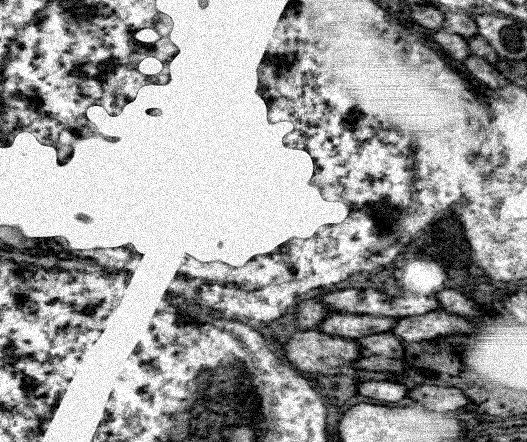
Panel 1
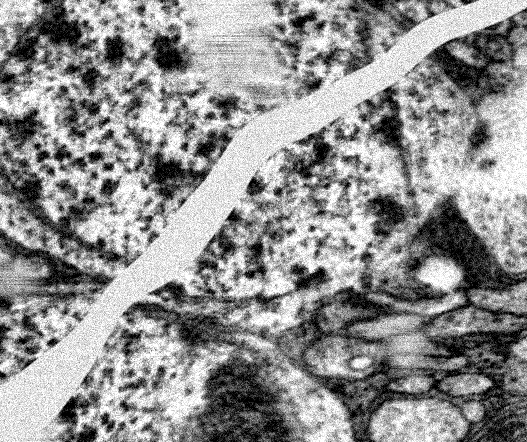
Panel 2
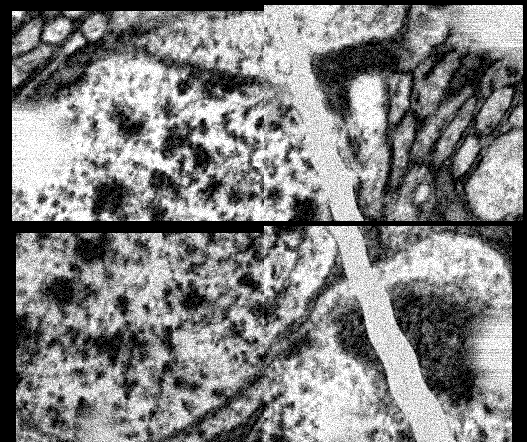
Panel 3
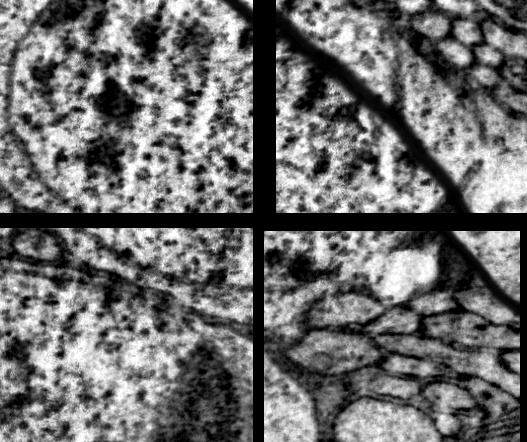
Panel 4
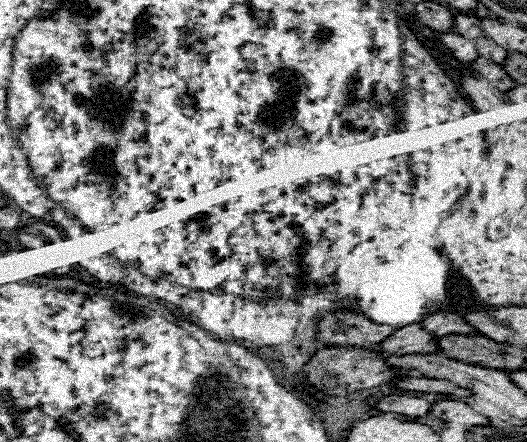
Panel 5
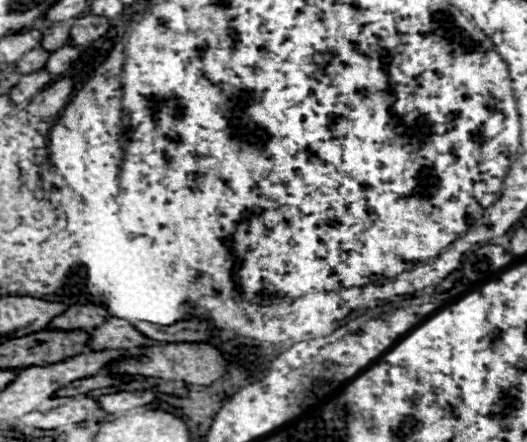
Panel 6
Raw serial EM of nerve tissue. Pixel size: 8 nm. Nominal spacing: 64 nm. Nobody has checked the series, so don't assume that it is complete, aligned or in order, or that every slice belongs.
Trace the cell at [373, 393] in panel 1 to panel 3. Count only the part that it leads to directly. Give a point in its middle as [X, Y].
[466, 155]

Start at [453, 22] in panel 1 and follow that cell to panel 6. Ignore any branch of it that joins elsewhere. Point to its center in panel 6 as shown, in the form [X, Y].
[53, 38]

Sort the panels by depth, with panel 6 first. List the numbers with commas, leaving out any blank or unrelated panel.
6, 5, 4, 3, 2, 1

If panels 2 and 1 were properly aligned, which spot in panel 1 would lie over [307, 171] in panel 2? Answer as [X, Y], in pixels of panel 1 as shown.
[320, 169]

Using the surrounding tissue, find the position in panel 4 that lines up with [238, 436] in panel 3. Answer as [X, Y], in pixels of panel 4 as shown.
[64, 257]

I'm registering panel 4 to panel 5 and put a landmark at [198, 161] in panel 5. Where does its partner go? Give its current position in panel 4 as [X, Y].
[201, 149]

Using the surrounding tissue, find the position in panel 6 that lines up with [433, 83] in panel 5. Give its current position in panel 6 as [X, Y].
[93, 94]

